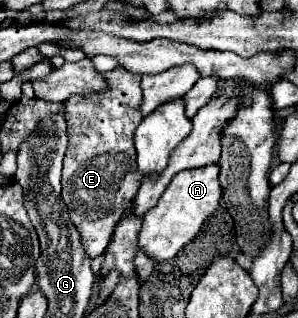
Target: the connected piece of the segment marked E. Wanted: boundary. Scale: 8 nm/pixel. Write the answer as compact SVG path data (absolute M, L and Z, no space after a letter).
M118 67L104 73L104 79L108 79L110 87L102 93L72 95L64 103L70 139L64 155L62 199L90 259L106 251L116 223L132 207L132 199L142 183L134 151L134 129L142 121L140 75Z

